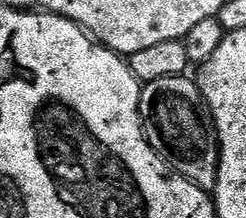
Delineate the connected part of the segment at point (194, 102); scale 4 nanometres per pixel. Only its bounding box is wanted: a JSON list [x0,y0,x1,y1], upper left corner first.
[140,75,220,192]

